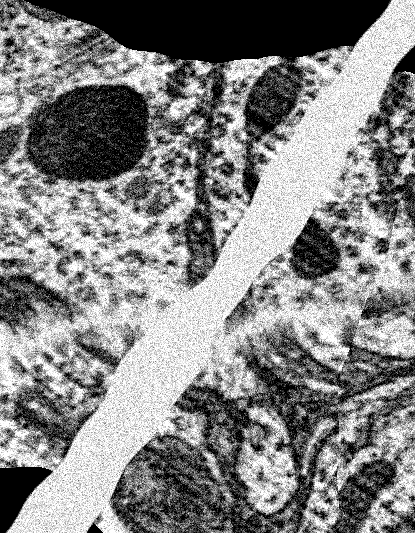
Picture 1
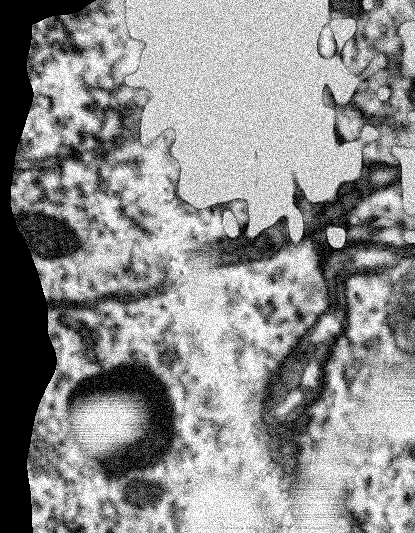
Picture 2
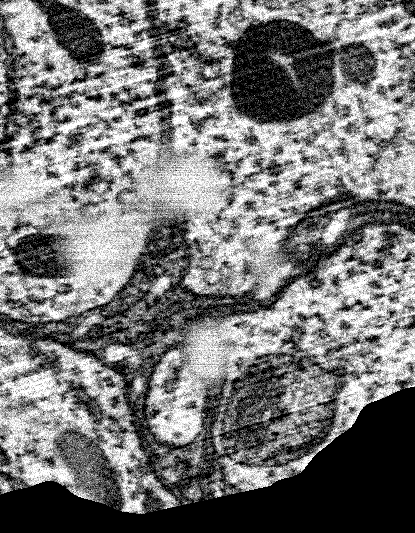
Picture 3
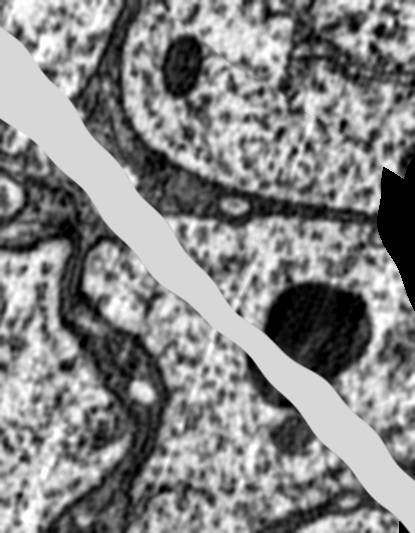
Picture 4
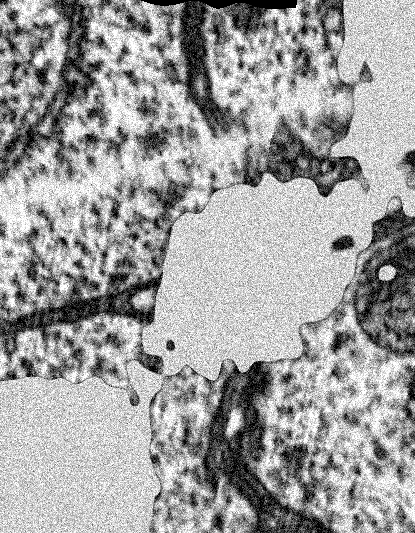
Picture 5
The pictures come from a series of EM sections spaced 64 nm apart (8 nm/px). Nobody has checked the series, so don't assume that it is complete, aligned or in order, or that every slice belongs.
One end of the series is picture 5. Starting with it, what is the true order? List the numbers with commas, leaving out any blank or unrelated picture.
5, 4, 3, 2, 1

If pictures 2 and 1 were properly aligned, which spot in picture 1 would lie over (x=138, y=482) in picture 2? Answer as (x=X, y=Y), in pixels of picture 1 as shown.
(x=20, y=136)

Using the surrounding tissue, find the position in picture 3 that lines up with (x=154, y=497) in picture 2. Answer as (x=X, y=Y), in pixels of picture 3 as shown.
(x=366, y=80)

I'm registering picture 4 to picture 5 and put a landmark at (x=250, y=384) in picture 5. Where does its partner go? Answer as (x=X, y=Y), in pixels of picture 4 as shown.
(x=123, y=363)

